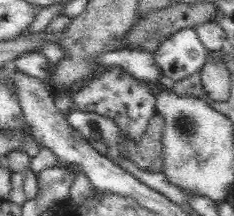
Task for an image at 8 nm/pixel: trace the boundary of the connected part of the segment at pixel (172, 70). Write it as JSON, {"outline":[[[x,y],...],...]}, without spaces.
{"outline":[[[186,28],[161,43],[155,53],[163,75],[177,82],[205,66],[207,47],[197,30]]]}

